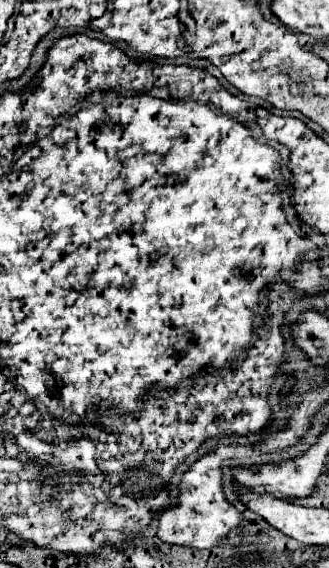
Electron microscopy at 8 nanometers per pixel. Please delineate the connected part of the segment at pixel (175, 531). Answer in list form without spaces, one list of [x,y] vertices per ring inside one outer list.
[[[217,445],[213,451],[197,459],[191,469],[183,475],[179,483],[179,501],[163,511],[159,517],[157,537],[169,545],[195,547],[195,549],[211,549],[219,545],[219,541],[229,533],[229,529],[243,523],[241,513],[225,501],[221,491],[221,461],[245,463],[253,457],[249,445]]]

